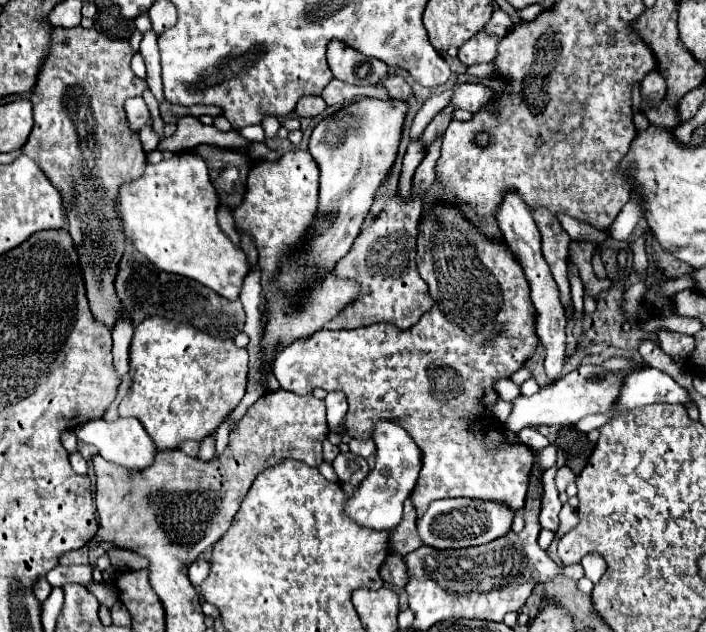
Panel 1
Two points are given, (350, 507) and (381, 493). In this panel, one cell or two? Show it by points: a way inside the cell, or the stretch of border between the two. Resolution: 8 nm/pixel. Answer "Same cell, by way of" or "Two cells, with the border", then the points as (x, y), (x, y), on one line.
Same cell, by way of (366, 499)

